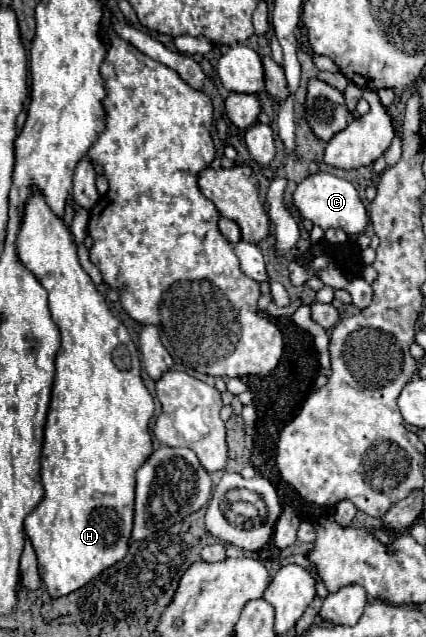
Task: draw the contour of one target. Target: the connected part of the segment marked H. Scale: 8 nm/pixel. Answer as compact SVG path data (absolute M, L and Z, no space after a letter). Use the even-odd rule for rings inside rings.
M35 192L27 198L27 206L23 212L23 222L17 234L17 258L21 262L21 266L25 270L29 270L39 282L41 286L49 292L49 308L51 308L51 316L55 320L55 324L59 326L61 332L61 348L57 352L55 358L55 382L53 382L53 392L51 392L51 406L49 406L49 414L47 414L47 424L45 424L45 440L43 440L43 456L41 456L41 482L45 488L45 498L43 502L25 518L25 534L29 536L37 560L39 560L39 574L43 580L43 586L47 586L47 592L53 598L65 596L69 592L75 592L77 588L85 586L91 578L95 578L99 572L103 572L107 566L119 562L129 548L129 534L131 534L131 526L133 526L133 498L135 498L135 472L137 468L149 458L149 454L153 452L153 438L149 434L149 422L153 418L155 412L155 402L153 396L149 394L149 390L145 388L143 380L141 380L141 364L139 364L139 354L137 348L131 340L131 334L127 332L125 324L115 318L111 314L111 310L107 308L105 298L99 294L97 286L93 284L93 280L89 278L89 274L79 266L77 260L77 246L73 242L71 230L69 226L63 222L63 218L55 218L55 212L47 206L47 202L43 202L43 194Z

